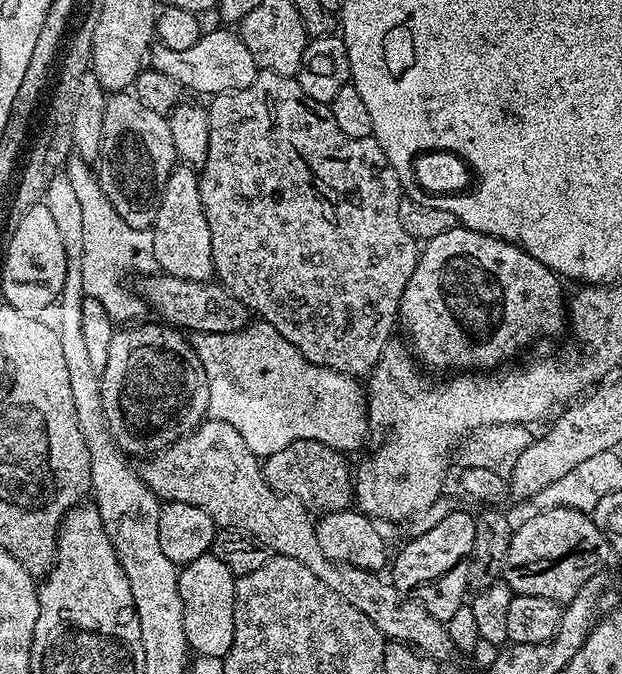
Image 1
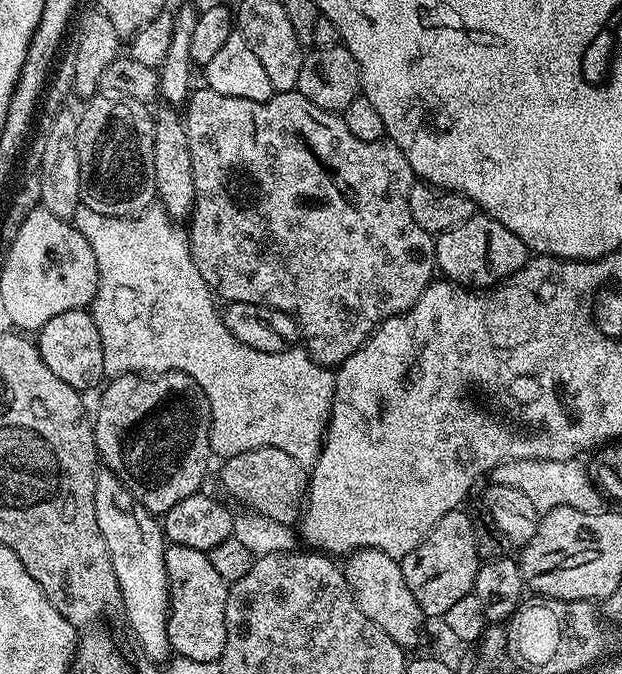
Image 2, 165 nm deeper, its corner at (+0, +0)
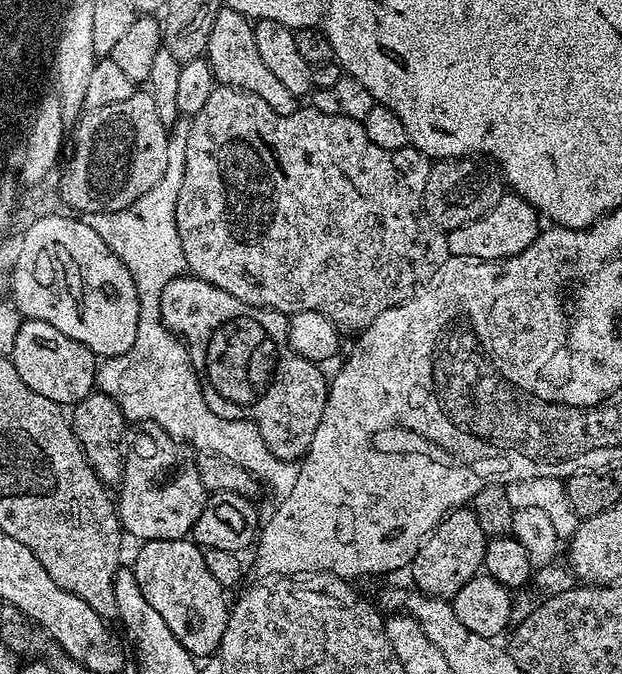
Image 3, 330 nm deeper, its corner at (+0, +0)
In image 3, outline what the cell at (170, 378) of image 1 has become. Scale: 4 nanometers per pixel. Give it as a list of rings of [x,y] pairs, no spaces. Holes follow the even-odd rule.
[[[154,423],[147,428],[148,436],[136,436],[132,445],[130,440],[124,448],[124,472],[118,485],[120,526],[140,542],[182,540],[191,533],[198,514],[202,514],[206,499],[202,478],[198,478],[193,453],[181,441],[167,436]]]

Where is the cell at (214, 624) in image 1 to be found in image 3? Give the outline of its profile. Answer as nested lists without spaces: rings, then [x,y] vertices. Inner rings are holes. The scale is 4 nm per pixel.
[[[191,539],[145,540],[139,545],[134,571],[146,602],[162,614],[166,626],[174,630],[174,638],[186,646],[190,655],[208,658],[219,649],[222,634],[226,634],[226,622],[230,611],[229,601],[224,601],[226,589],[218,583],[210,570],[206,570],[204,553]]]

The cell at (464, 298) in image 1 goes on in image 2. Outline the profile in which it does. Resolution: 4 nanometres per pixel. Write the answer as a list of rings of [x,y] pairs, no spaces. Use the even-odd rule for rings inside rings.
[[[477,214],[462,226],[435,237],[436,268],[453,284],[462,288],[483,290],[491,288],[514,275],[530,259],[530,249],[524,245],[518,234],[510,234],[502,222],[493,216]]]

